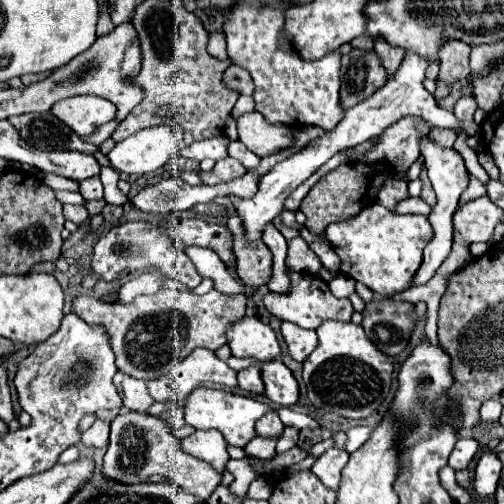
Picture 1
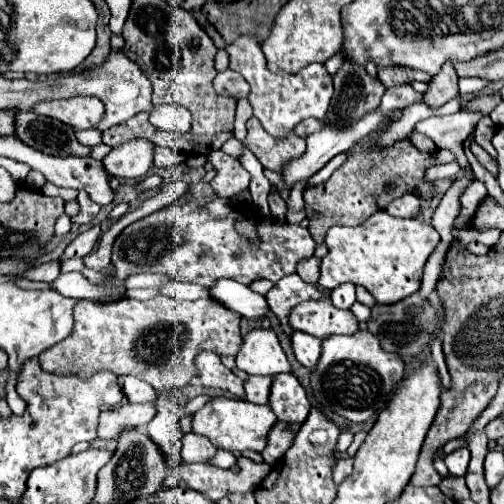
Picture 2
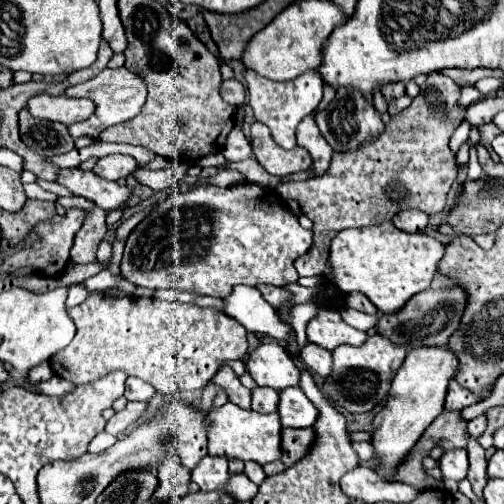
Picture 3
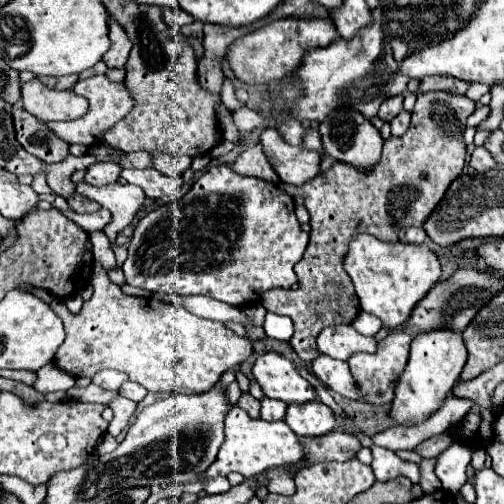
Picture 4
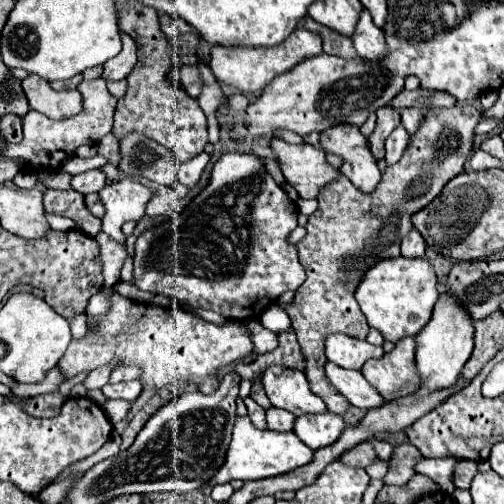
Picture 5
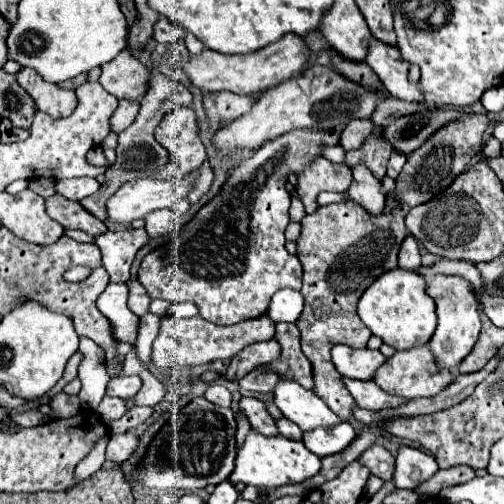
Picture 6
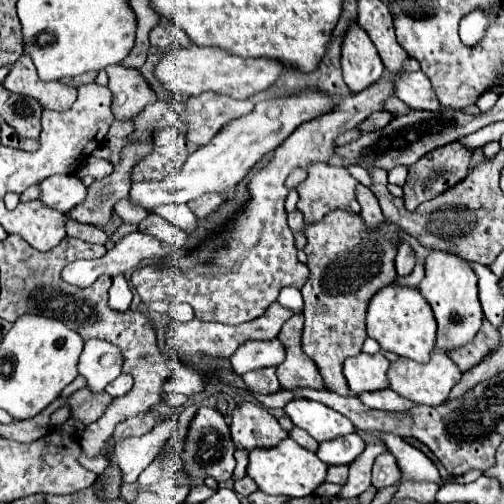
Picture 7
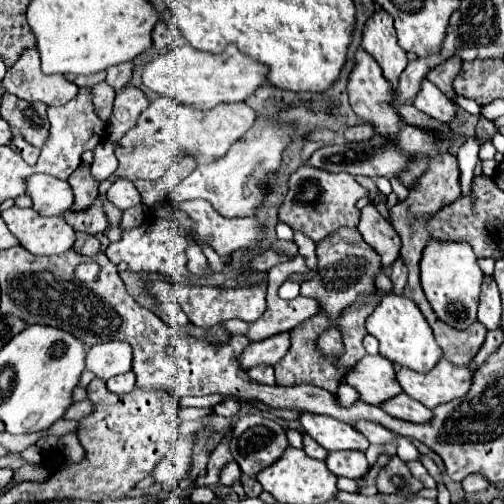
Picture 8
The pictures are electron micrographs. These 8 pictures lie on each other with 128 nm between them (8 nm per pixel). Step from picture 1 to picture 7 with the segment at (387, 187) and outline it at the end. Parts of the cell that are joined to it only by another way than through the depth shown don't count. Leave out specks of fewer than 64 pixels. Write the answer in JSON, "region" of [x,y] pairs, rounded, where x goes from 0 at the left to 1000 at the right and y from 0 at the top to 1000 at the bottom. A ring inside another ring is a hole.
{"region":[[[794,484],[790,504],[786,504],[786,540],[790,540],[790,548],[810,548],[817,540],[821,524],[825,524],[825,512],[821,512],[821,500],[817,500],[813,484]]]}

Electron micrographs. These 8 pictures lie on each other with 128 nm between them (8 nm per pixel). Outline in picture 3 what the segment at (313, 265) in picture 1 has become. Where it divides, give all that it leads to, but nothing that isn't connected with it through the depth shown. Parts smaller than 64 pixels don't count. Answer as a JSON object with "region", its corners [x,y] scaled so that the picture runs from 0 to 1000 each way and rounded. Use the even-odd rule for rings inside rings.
{"region":[[[421,365],[385,369],[369,381],[349,381],[333,397],[306,409],[306,417],[262,456],[250,476],[238,544],[270,567],[298,575],[349,571],[369,579],[389,579],[401,587],[448,591],[468,563],[512,567],[567,567],[591,556],[583,516],[611,500],[619,488],[615,456],[591,444],[591,433],[567,413],[563,397],[544,373],[524,373],[512,365],[476,365],[460,373],[433,373]]]}

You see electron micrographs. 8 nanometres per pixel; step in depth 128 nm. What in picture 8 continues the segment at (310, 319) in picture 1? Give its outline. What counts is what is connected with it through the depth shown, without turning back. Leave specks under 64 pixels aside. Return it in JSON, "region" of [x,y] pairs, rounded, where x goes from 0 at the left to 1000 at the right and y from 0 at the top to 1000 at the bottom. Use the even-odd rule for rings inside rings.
{"region":[[[722,706],[706,730],[698,730],[683,750],[698,770],[714,778],[714,794],[754,806],[766,794],[798,782],[786,754],[786,734],[774,714],[758,706]]]}

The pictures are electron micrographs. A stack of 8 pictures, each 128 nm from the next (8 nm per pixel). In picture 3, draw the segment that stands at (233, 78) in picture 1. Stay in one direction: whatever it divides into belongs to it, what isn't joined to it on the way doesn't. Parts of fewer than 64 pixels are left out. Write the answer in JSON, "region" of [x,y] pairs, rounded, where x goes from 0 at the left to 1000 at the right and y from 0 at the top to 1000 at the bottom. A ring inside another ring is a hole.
{"region":[[[448,159],[440,167],[440,175],[437,175],[437,187],[444,190],[444,198],[452,198],[468,214],[476,214],[476,210],[488,206],[488,175],[472,159]]]}

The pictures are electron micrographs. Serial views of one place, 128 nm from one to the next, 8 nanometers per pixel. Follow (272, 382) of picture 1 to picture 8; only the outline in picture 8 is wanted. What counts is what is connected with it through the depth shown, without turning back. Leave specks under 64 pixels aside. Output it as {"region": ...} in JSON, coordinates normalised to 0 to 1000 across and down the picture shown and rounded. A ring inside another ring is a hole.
{"region":[[[655,897],[647,921],[663,944],[687,944],[698,952],[726,944],[734,933],[718,897]]]}

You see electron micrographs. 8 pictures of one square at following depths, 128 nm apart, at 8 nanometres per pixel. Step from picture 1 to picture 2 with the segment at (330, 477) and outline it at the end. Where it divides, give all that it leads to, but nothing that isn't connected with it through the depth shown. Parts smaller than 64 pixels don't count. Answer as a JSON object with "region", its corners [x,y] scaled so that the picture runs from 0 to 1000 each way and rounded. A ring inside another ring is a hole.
{"region":[[[671,909],[659,933],[663,933],[663,956],[671,964],[679,952],[687,952],[698,940],[698,909]]]}

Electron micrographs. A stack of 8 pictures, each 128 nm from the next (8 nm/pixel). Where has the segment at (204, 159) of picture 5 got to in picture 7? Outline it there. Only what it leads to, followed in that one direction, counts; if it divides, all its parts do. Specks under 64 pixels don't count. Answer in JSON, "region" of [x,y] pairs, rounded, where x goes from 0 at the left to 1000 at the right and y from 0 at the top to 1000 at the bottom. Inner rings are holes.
{"region":[[[397,389],[389,397],[381,397],[373,409],[377,417],[397,433],[397,437],[409,437],[421,421],[429,421],[437,409],[444,405],[444,397],[437,389]]]}

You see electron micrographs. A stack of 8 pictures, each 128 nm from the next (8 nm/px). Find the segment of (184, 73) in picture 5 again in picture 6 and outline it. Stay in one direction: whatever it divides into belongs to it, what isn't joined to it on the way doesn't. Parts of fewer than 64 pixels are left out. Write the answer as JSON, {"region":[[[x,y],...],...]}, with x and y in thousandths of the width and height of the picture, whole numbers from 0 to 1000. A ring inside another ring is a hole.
{"region":[[[302,139],[302,159],[298,159],[298,175],[286,190],[286,198],[278,202],[278,226],[270,230],[266,246],[254,250],[246,262],[234,266],[234,290],[230,290],[230,321],[210,337],[210,357],[206,365],[198,365],[194,381],[167,393],[159,405],[167,417],[175,417],[183,429],[190,429],[194,437],[210,437],[210,401],[214,393],[250,361],[258,357],[274,357],[274,353],[286,353],[294,345],[302,345],[306,337],[317,337],[325,325],[329,325],[329,313],[333,313],[333,302],[306,278],[306,254],[317,246],[321,230],[349,218],[349,214],[365,214],[365,210],[377,210],[381,206],[381,187],[341,163],[333,151],[321,151],[313,143]]]}

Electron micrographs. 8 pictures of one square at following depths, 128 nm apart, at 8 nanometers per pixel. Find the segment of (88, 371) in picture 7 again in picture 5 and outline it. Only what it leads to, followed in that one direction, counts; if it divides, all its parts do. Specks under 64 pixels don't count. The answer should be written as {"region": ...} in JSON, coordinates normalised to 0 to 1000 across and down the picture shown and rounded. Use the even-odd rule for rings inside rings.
{"region":[[[151,627],[151,635],[139,639],[139,651],[143,651],[143,667],[151,675],[163,675],[171,667],[171,627]]]}

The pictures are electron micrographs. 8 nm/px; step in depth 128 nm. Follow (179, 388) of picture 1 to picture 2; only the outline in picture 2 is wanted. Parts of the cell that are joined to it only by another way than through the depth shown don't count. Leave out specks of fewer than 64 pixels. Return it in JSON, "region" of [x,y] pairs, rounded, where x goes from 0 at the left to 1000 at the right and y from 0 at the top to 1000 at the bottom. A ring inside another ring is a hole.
{"region":[[[397,698],[397,706],[389,710],[389,730],[397,730],[397,750],[389,750],[389,758],[409,770],[448,774],[460,786],[484,794],[484,758],[437,718],[437,706],[429,706],[425,698]]]}

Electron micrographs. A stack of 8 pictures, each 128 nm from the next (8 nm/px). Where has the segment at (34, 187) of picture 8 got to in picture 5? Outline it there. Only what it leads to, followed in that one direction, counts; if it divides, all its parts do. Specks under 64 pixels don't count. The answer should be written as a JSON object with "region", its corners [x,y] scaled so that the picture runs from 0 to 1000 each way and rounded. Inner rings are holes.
{"region":[[[194,333],[171,337],[171,341],[155,345],[155,349],[147,349],[143,361],[139,361],[139,373],[167,385],[167,389],[179,385],[179,381],[198,381],[206,369],[210,369],[210,349]]]}

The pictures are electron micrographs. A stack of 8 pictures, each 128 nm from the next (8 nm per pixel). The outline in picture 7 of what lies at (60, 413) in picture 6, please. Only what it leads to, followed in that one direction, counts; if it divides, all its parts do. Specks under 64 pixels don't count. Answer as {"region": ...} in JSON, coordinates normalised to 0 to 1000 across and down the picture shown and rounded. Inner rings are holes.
{"region":[[[163,770],[139,786],[143,829],[167,841],[183,841],[210,817],[218,798],[222,798],[222,786],[210,778],[183,778],[175,770]]]}

